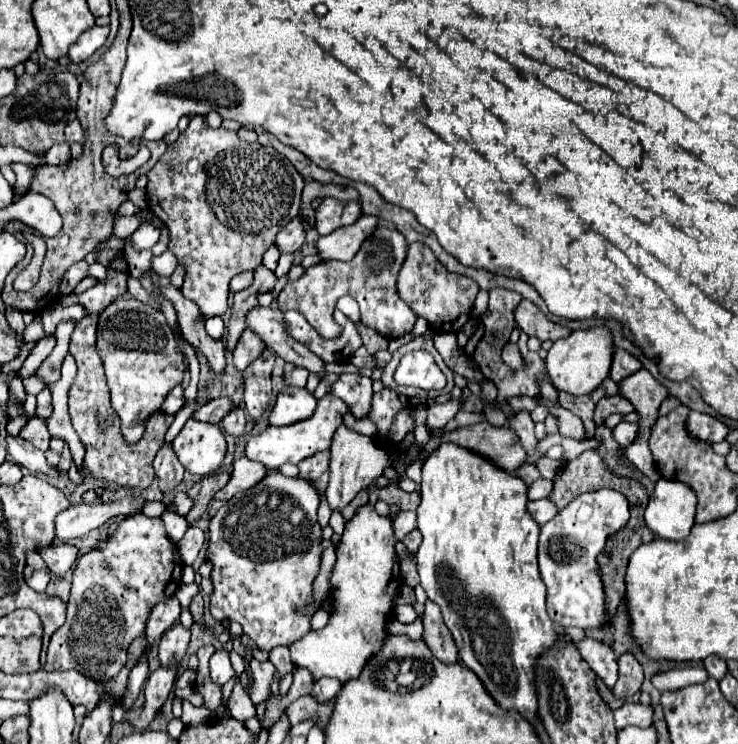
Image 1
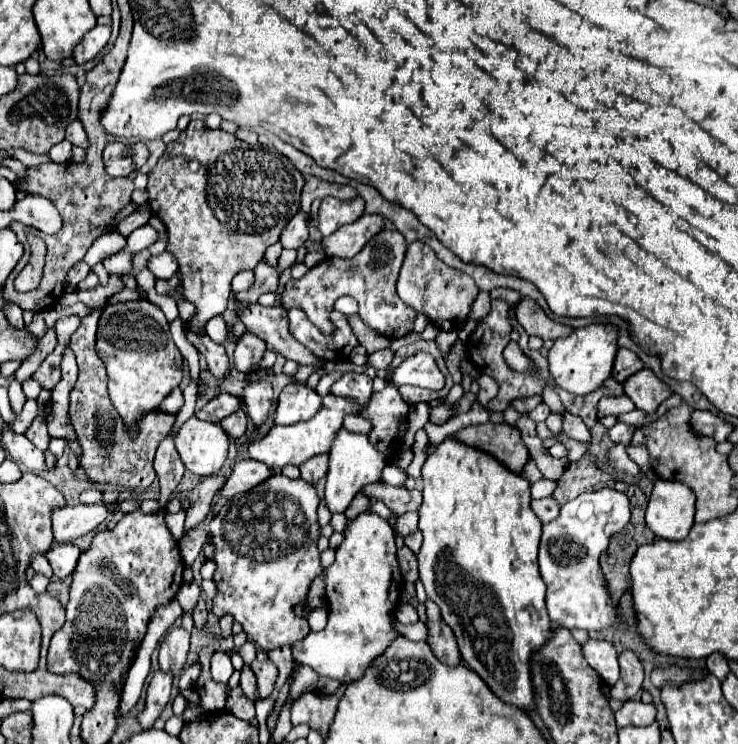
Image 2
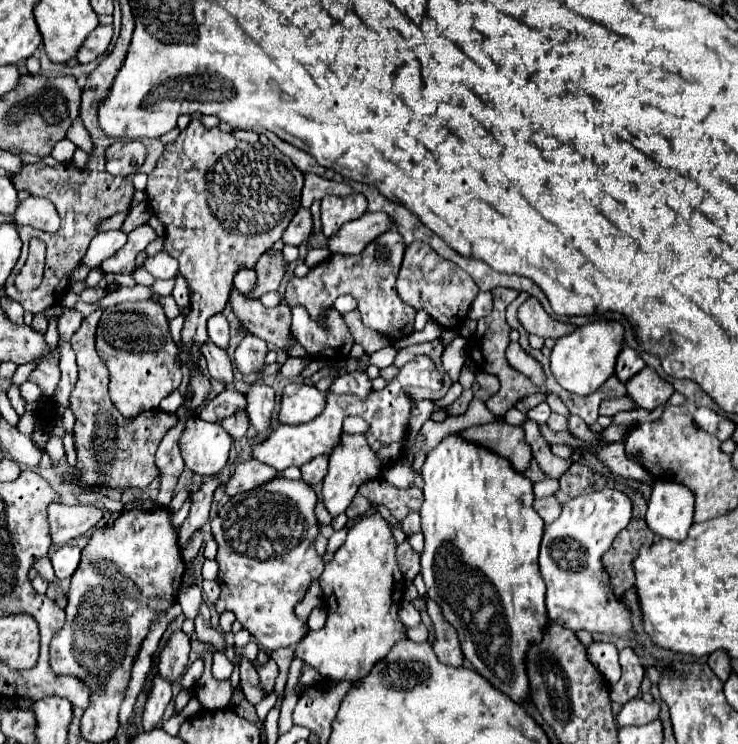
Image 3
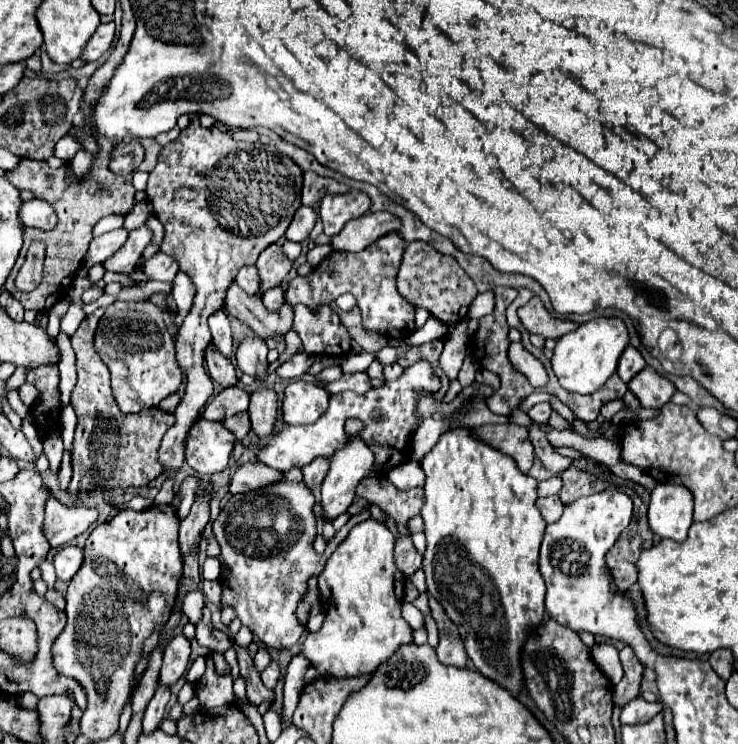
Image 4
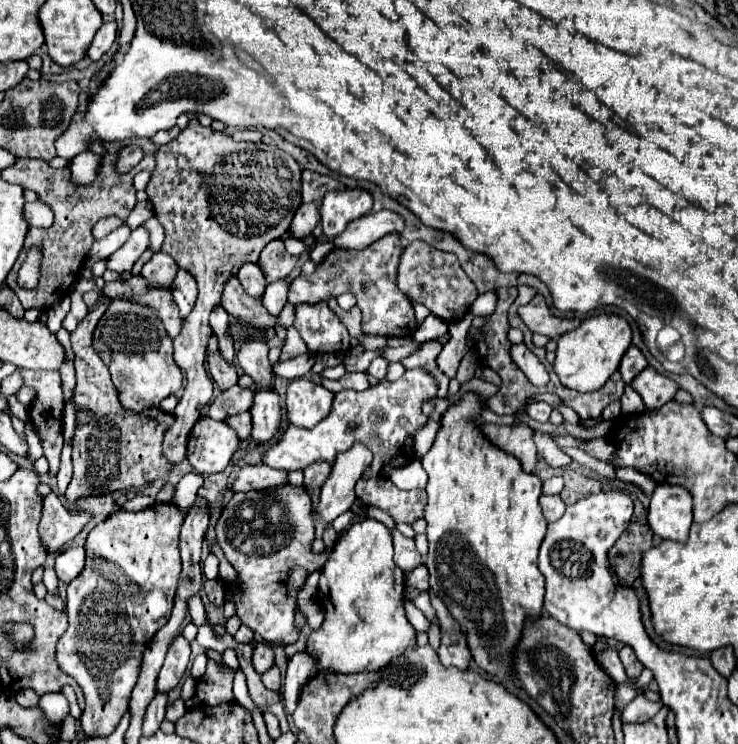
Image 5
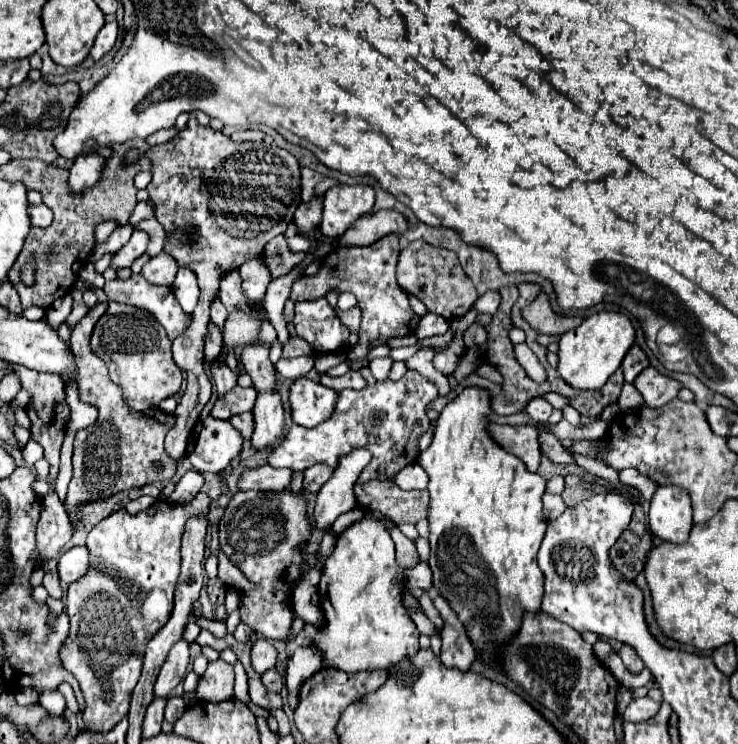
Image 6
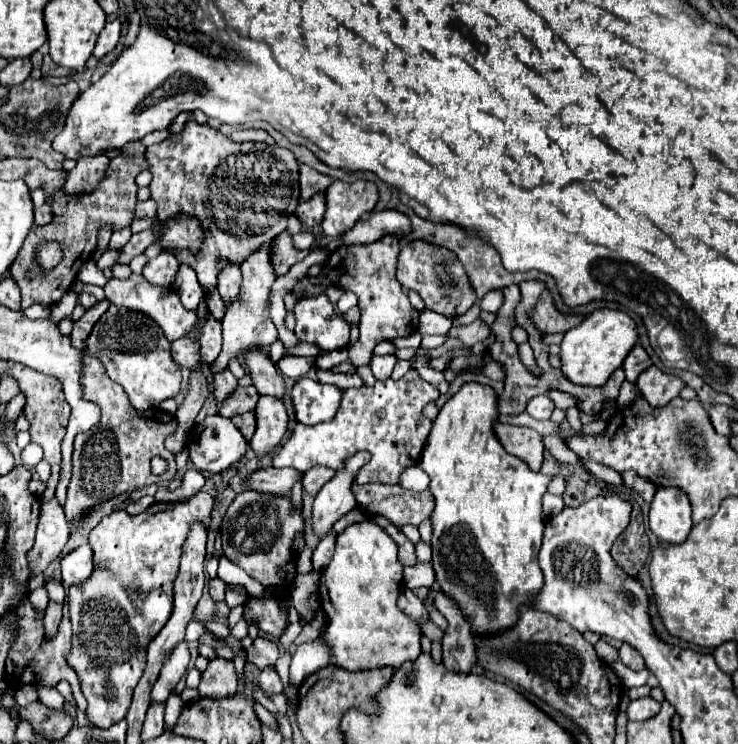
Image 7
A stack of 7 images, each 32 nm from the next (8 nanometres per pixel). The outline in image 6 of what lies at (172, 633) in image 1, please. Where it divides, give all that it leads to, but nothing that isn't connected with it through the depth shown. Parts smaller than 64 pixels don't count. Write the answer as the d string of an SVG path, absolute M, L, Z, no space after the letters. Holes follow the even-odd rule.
M182 638L168 652L168 658L166 658L166 662L164 662L164 666L158 674L156 686L154 686L154 696L164 696L166 698L170 694L170 690L178 686L178 682L186 674L188 660L190 660L190 644Z

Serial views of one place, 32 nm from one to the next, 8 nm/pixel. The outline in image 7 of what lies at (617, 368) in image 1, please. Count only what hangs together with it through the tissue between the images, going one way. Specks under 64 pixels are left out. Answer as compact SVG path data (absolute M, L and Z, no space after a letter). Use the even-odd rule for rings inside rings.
M636 344L636 346L630 350L630 354L626 356L624 364L622 364L622 368L624 368L624 372L626 372L626 380L628 380L628 382L634 382L650 364L652 364L652 362L650 362L646 350L644 350L640 344Z

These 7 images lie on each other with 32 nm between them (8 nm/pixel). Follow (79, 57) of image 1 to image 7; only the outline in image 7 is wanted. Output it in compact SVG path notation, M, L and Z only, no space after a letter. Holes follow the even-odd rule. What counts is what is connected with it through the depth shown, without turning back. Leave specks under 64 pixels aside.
M118 20L108 22L108 24L104 26L104 30L98 34L96 48L94 48L92 56L102 58L102 56L106 56L108 52L112 52L112 50L116 48L118 40L120 40L120 28L122 28L122 26L120 26L120 22L118 22Z

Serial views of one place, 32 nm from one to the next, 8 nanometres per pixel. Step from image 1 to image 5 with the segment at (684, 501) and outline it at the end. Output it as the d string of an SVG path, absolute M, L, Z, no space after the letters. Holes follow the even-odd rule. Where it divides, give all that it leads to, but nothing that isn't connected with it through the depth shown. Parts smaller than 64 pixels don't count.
M658 484L648 506L648 526L662 540L686 542L692 526L692 496L684 486Z

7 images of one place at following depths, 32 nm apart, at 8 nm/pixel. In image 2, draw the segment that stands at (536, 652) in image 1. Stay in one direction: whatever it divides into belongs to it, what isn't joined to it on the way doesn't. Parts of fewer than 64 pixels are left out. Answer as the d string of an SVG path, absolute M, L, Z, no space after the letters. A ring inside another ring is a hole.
M446 438L440 446L436 446L428 452L428 458L422 466L422 484L424 484L422 486L424 500L418 510L418 528L424 536L424 542L422 542L422 548L416 556L418 556L418 570L420 570L420 580L424 584L424 590L426 590L428 598L440 606L444 622L452 628L452 632L458 640L462 660L488 684L488 688L504 704L516 706L516 708L524 710L526 714L530 714L530 710L536 708L534 692L532 692L534 688L532 688L532 674L530 674L530 658L534 652L538 652L544 644L548 644L552 640L552 622L548 618L546 604L544 604L546 584L542 582L540 572L538 572L538 542L540 542L542 524L536 518L536 514L530 510L530 484L522 476L508 472L508 468L504 468L502 464L496 464L496 460L492 460L490 456L484 456L484 452L476 452L476 448L468 448L466 444L456 444L456 440L452 440L452 438Z

